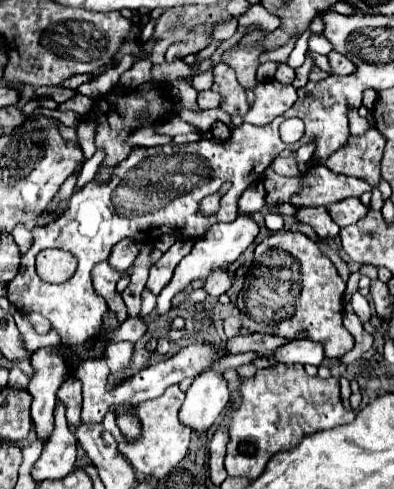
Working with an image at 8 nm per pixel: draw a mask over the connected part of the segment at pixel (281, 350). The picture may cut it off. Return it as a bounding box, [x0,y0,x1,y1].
[275,340,325,366]

